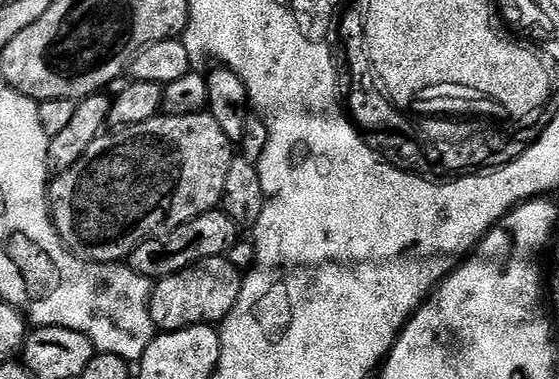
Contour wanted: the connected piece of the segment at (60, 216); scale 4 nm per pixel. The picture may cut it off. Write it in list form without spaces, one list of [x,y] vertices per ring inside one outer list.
[[[160,113],[153,116],[149,121],[141,121],[137,125],[129,125],[128,127],[116,126],[111,130],[97,136],[93,141],[93,145],[89,145],[89,149],[85,149],[85,153],[73,166],[58,172],[50,180],[47,192],[47,202],[51,208],[51,219],[55,222],[55,228],[61,237],[61,241],[72,253],[79,256],[80,259],[86,259],[88,263],[123,263],[141,241],[160,234],[164,229],[181,225],[201,213],[216,210],[223,201],[225,176],[229,174],[229,165],[233,158],[231,139],[225,137],[225,133],[221,133],[221,125],[217,125],[217,121],[209,113],[198,115],[165,115]]]

